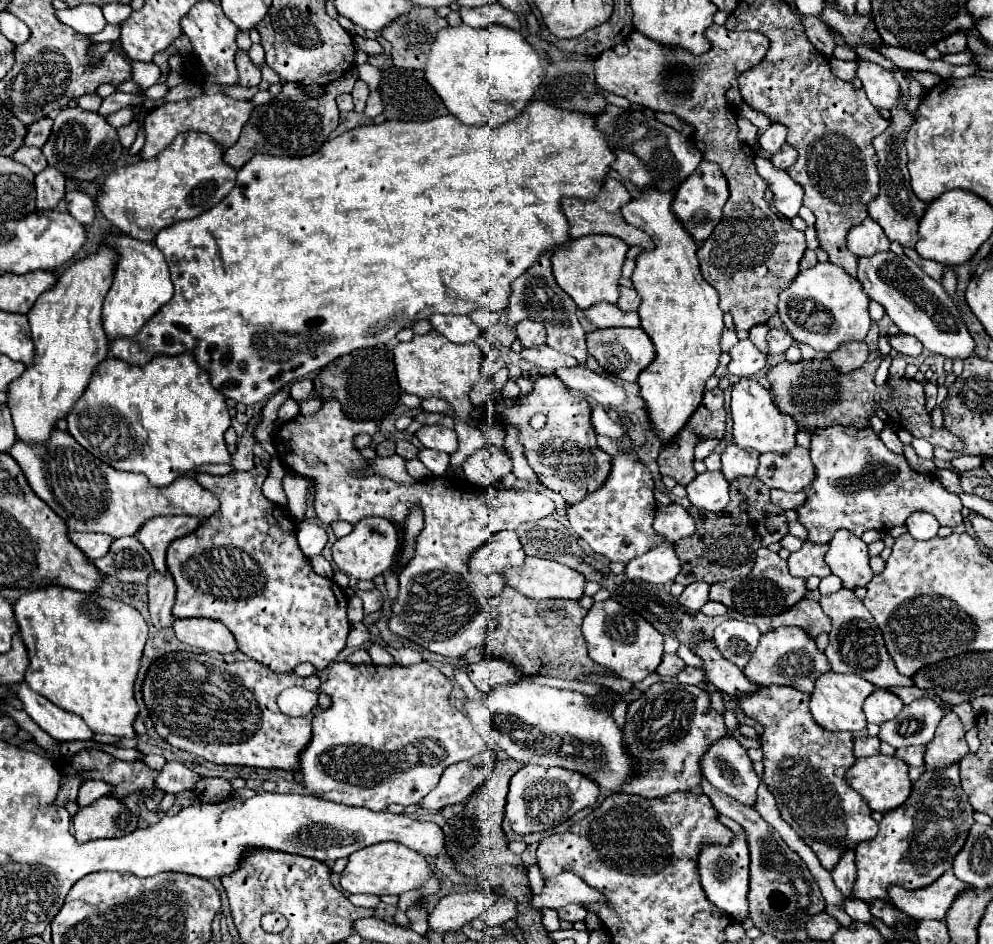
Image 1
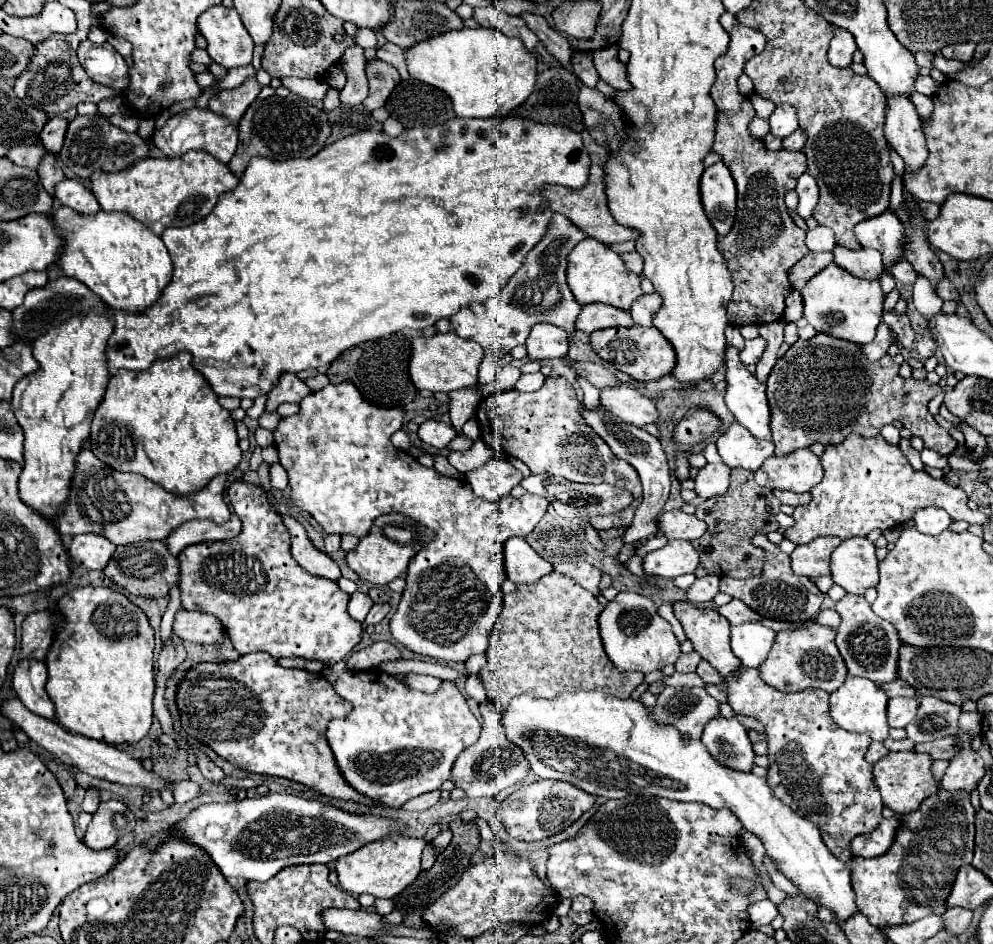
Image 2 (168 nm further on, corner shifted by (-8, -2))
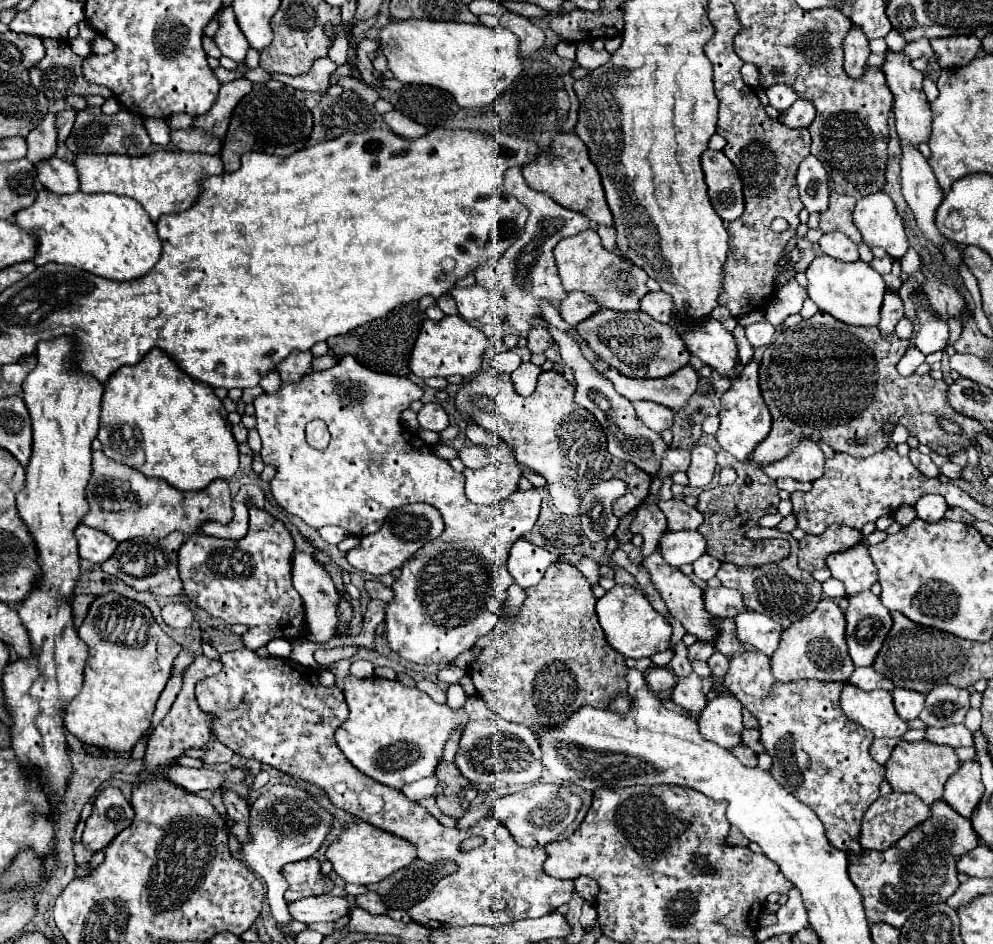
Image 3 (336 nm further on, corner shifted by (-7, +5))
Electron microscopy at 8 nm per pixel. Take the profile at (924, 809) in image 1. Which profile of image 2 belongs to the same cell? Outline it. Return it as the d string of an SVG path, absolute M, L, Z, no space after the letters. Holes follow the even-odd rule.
M938 787L938 793L924 799L920 809L900 817L900 827L894 837L892 847L874 859L852 859L852 889L856 893L858 911L866 915L866 919L880 925L902 925L914 923L928 915L942 915L946 911L946 897L952 889L956 873L962 865L970 865L974 853L974 807L970 803L970 795L966 791L944 791Z

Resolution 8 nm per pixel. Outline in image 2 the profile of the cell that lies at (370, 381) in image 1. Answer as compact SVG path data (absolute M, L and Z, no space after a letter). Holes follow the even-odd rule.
M392 335L390 339L370 341L364 345L358 345L346 353L342 353L340 359L336 359L326 375L330 383L342 383L350 381L358 387L362 397L372 403L380 403L382 407L406 407L416 397L416 387L410 381L408 375L408 361L410 361L410 341L402 335Z

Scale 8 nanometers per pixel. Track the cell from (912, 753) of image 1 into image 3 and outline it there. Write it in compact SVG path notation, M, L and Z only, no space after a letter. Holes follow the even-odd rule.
M955 724L955 726L947 726L947 728L927 728L927 740L935 742L935 744L947 744L951 748L959 748L959 746L973 746L971 742L971 732L963 726L963 724Z

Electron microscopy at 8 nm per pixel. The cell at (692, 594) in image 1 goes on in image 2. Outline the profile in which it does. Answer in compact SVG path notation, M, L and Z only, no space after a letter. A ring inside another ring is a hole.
M706 575L702 579L696 579L694 585L686 591L686 597L692 605L704 605L708 601L712 601L718 593L718 577Z

